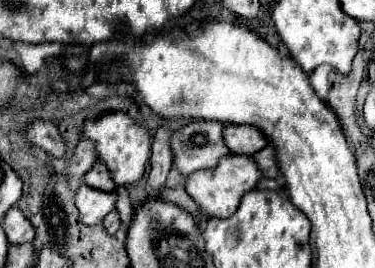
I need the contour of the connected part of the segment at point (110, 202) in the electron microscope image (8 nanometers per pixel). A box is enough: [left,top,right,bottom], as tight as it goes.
[77,185,119,225]

